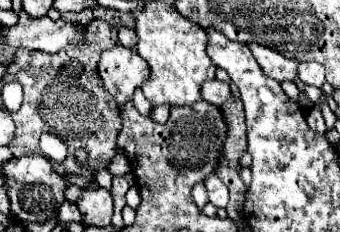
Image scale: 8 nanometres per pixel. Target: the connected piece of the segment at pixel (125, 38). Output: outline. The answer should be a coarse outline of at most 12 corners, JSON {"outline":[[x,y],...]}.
{"outline":[[130,27],[118,31],[118,43],[136,47],[136,31]]}

